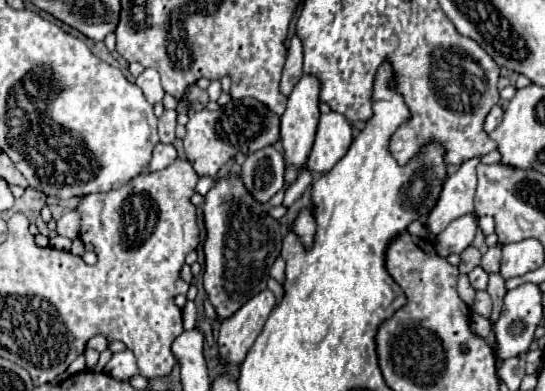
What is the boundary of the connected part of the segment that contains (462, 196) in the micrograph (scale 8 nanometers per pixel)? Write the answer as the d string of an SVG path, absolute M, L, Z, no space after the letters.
M471 158L463 162L455 174L447 178L443 192L439 196L439 202L429 214L429 220L427 220L429 232L439 234L455 218L473 212L473 196L477 188L477 176L475 176L477 164L479 160Z

